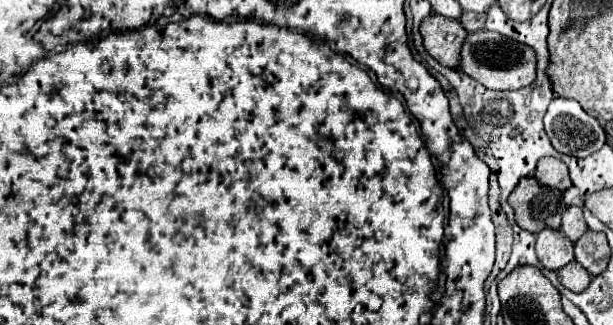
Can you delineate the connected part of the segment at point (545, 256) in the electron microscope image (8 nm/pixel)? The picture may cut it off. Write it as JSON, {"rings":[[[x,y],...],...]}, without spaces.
{"rings":[[[543,229],[537,235],[535,253],[543,267],[557,271],[563,265],[567,265],[569,261],[573,261],[573,243],[565,237],[563,231]]]}

